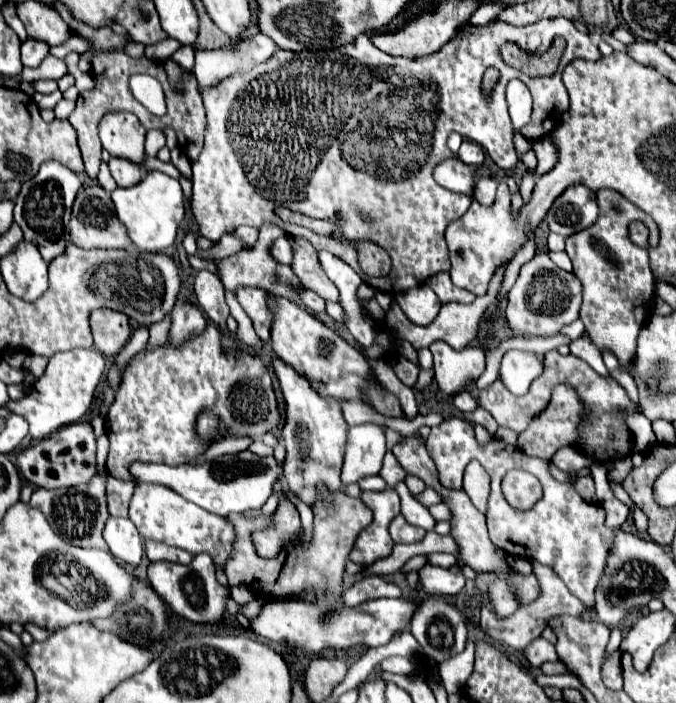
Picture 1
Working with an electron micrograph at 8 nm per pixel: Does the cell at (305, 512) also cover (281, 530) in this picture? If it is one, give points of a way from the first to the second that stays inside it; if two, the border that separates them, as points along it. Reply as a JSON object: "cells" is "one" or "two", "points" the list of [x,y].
{"cells":"two","points":[[287,488],[285,497],[296,505],[301,517],[302,529]]}

